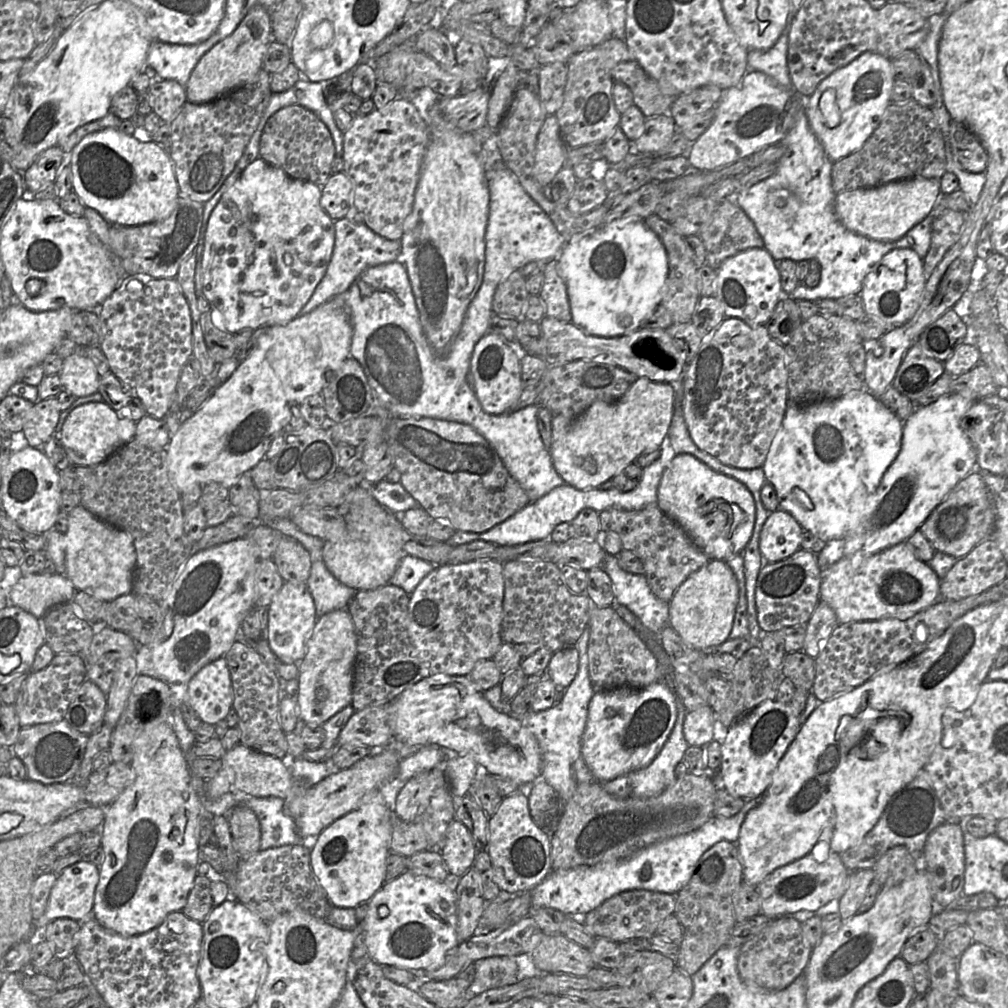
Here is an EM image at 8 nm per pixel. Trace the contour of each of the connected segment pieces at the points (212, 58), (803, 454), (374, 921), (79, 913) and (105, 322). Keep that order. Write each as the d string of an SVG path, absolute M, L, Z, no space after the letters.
M253 6L236 30L214 45L198 62L186 85L187 101L203 104L252 82L263 67L263 59L273 41L270 9Z
M867 389L852 391L838 399L821 400L804 405L790 403L788 399L788 406L782 425L772 440L766 460L762 466L766 482L771 483L776 490L779 508L790 513L804 531L812 532L826 543L835 539L844 539L847 533L858 525L867 497L875 491L884 473L898 456L902 444L903 422Z
M406 870L383 886L369 901L369 909L363 922L365 941L370 958L381 966L395 966L409 971L431 971L440 967L447 955L460 943L457 936L456 895L444 881L414 874Z
M86 859L66 867L50 891L43 915L34 921L32 936L38 936L48 923L58 918L80 921L93 913L99 869Z
M135 274L131 276L123 276L112 294L107 297L97 309L99 319L102 327L102 340L100 348L106 356L109 364L110 371L119 378L124 384L126 384L130 390L139 398L147 415L154 418L164 418L171 407L172 401L174 400L174 393L176 392L177 383L181 370L187 360L192 356L192 319L187 299L176 279L165 279L165 278L153 278L145 274Z

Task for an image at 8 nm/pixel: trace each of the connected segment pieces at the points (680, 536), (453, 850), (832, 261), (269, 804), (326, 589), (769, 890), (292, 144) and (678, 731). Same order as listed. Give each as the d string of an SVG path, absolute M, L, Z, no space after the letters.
M652 503L641 510L608 508L599 513L601 533L616 532L624 550L636 554L644 565L644 575L654 595L670 603L679 586L711 559L691 540L687 532Z
M453 820L449 824L440 854L450 874L461 877L473 866L476 849L462 823Z
M804 106L796 114L796 122L793 125L793 127L789 130L787 135L779 143L782 143L785 146L785 154L778 160L776 172L769 178L766 178L765 180L758 182L757 184L749 187L748 189L744 189L744 190L741 190L740 192L736 192L734 195L734 201L744 210L744 212L754 222L758 232L763 238L764 248L772 255L772 257L776 261L780 261L783 259L791 259L791 260L798 262L800 260L816 259L820 262L821 279L817 286L813 288L809 288L804 283L799 283L791 294L784 295L784 296L790 296L795 300L817 301L819 299L839 299L841 297L850 296L850 295L860 295L862 285L863 285L863 280L865 276L883 258L883 256L886 255L891 250L902 249L902 248L912 249L918 254L918 256L921 259L925 258L925 256L928 253L930 244L931 244L931 235L932 235L932 217L931 216L926 217L924 220L922 220L920 223L915 225L912 229L910 229L904 237L900 238L899 240L895 242L879 242L876 240L872 240L872 239L863 237L861 235L855 234L843 226L843 224L840 222L840 220L837 217L837 214L834 211L834 202L835 202L835 198L837 195L832 188L832 178L831 178L831 172L832 172L832 167L833 167L834 162L832 162L830 158L827 156L822 143L820 142L816 134L813 132L809 124L808 118L806 116L806 113L804 111Z
M256 797L247 807L256 815L261 831L260 850L303 844L294 819L284 813L285 800L278 797Z
M311 561L307 580L308 590L313 598L316 616L347 609L357 591L340 583L326 568L323 561Z
M821 840L804 857L775 869L758 886L761 913L769 918L793 915L799 911L817 912L845 893L850 871L828 841Z
M298 105L281 108L267 121L259 146L259 157L294 179L323 186L331 175L335 146L327 126L312 111Z
M673 692L677 702L677 720L672 732L656 758L647 767L629 772L619 776L611 781L601 783L602 788L611 796L620 799L637 798L637 797L654 797L673 786L677 779L674 771L677 764L683 761L685 751L689 747L683 734L684 718L687 713L679 695Z

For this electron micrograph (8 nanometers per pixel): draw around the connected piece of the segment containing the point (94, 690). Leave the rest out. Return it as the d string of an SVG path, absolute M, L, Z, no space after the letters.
M86 679L75 699L70 703L64 720L75 730L88 736L104 724L106 695L89 679Z

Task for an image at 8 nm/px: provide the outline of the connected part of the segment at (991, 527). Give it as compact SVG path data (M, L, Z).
M977 470L962 479L931 512L919 530L936 552L959 559L979 543L994 538L996 513L992 496Z

